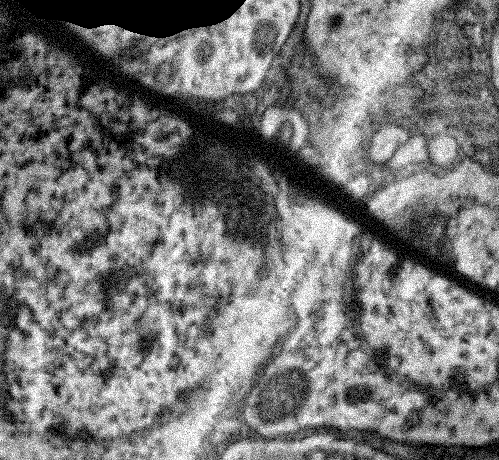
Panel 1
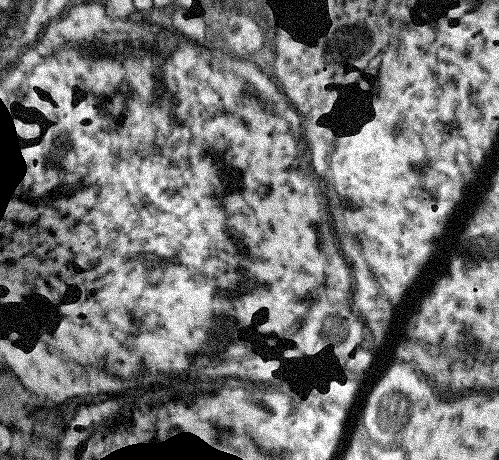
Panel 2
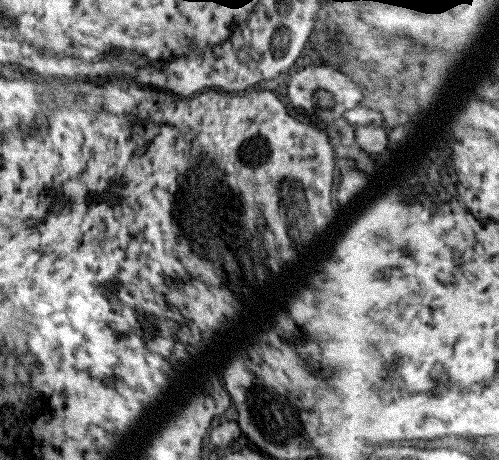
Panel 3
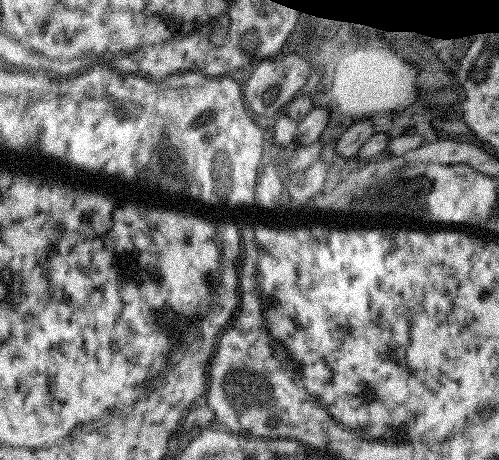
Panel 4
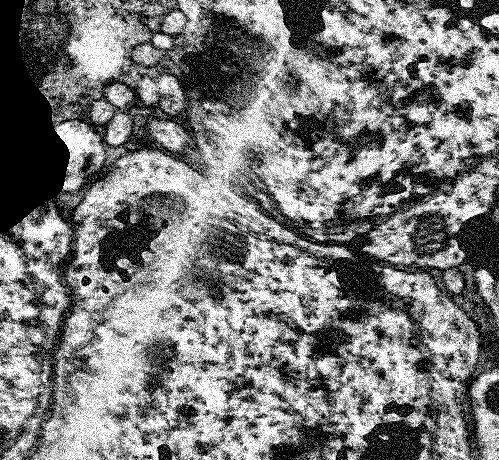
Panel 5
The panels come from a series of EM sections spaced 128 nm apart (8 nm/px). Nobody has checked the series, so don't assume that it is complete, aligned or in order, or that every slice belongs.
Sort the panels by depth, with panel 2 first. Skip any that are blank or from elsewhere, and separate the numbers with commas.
2, 5, 4, 3, 1

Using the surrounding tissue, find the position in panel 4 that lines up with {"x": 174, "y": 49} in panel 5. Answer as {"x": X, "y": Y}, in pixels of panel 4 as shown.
{"x": 376, "y": 150}

